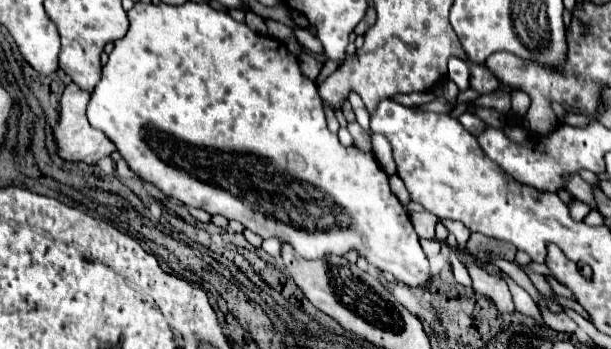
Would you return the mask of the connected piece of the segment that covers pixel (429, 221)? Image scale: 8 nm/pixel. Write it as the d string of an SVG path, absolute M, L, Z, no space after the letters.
M427 211L413 212L410 214L410 220L420 238L435 238L435 229L439 222L437 216Z

